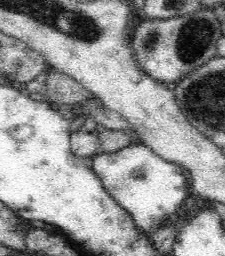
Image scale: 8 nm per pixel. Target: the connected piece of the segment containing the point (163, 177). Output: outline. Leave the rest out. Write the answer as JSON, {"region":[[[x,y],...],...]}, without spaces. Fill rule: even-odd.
{"region":[[[127,145],[113,153],[101,151],[93,157],[91,169],[101,180],[103,188],[131,214],[135,226],[143,234],[150,234],[157,227],[169,223],[171,215],[179,209],[191,191],[184,169],[178,163],[161,159],[146,145]]]}

